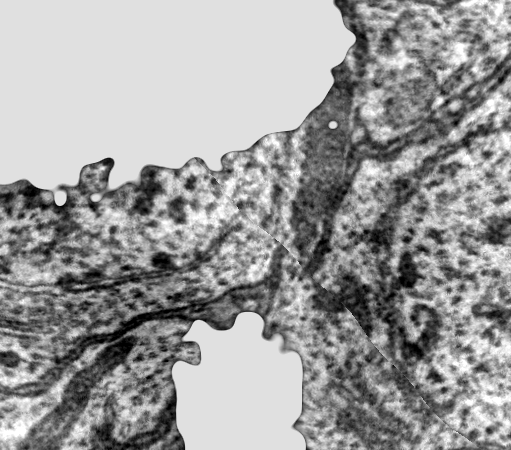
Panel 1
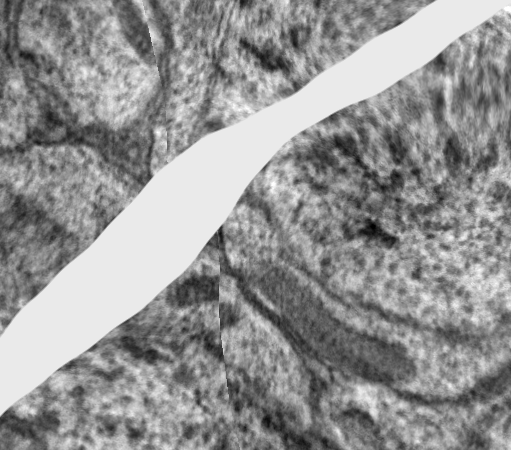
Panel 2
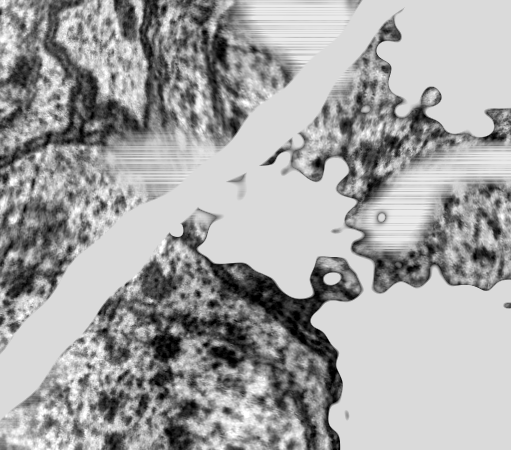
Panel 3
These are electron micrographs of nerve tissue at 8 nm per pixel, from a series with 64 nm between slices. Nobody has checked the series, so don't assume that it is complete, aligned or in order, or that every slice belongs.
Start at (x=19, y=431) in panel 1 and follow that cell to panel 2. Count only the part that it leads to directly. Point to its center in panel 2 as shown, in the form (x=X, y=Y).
(x=86, y=24)

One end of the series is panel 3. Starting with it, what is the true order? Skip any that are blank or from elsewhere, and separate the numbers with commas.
3, 1, 2

